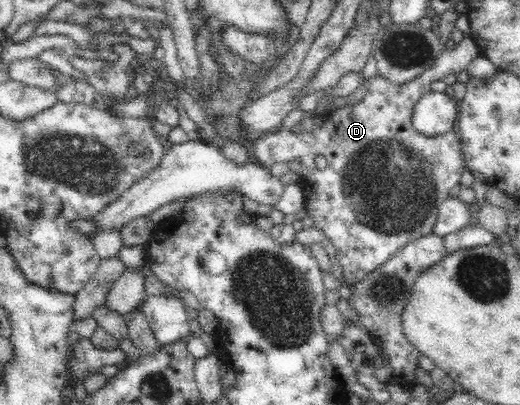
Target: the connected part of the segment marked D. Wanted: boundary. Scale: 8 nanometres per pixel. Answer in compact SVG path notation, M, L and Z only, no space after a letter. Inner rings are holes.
M466 35L452 50L444 49L430 68L404 84L390 82L376 72L362 83L366 94L361 100L324 113L321 122L314 123L310 131L281 135L277 129L250 140L252 159L262 166L269 167L275 162L288 163L292 160L300 162L304 206L307 206L309 216L314 218L313 226L322 230L336 249L335 258L342 265L344 273L343 285L362 282L366 275L381 267L397 250L420 236L431 234L437 221L438 207L450 196L450 190L460 183L466 164L458 133L450 130L438 136L426 136L418 132L413 125L413 110L418 99L431 91L431 82L443 80L447 74L457 75L466 71L470 62L478 56L478 46L470 35ZM318 154L326 158L324 169L318 169L314 163Z

